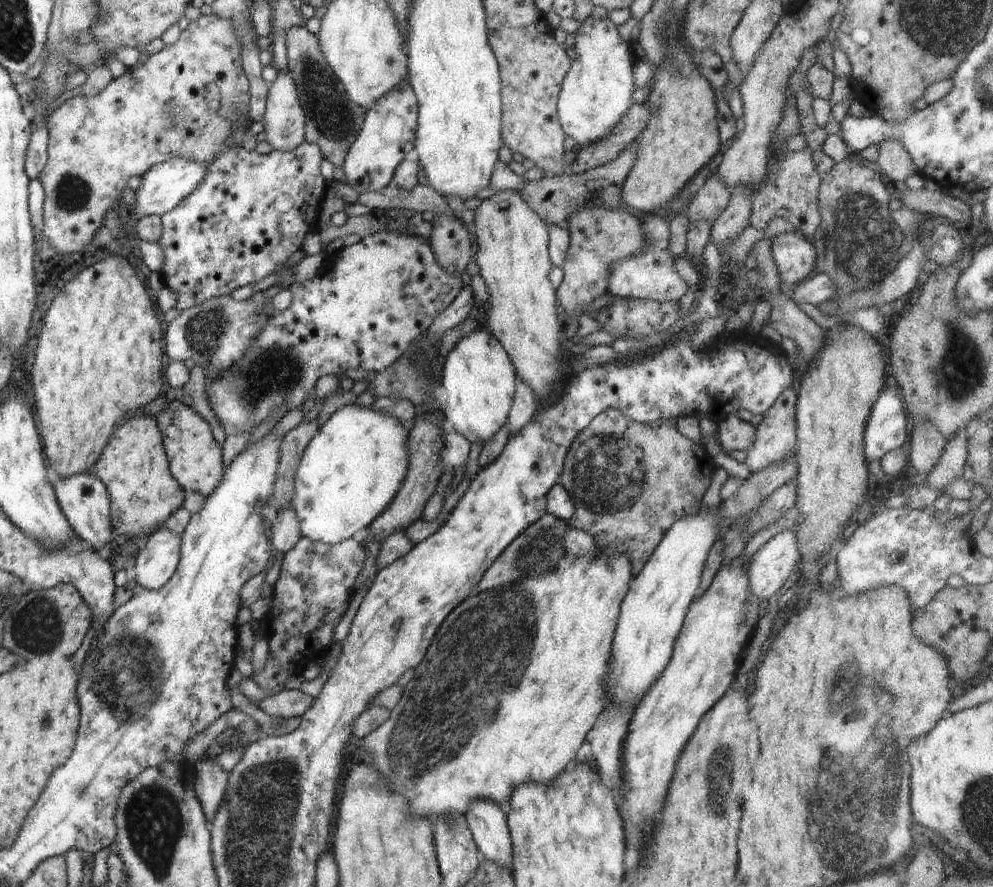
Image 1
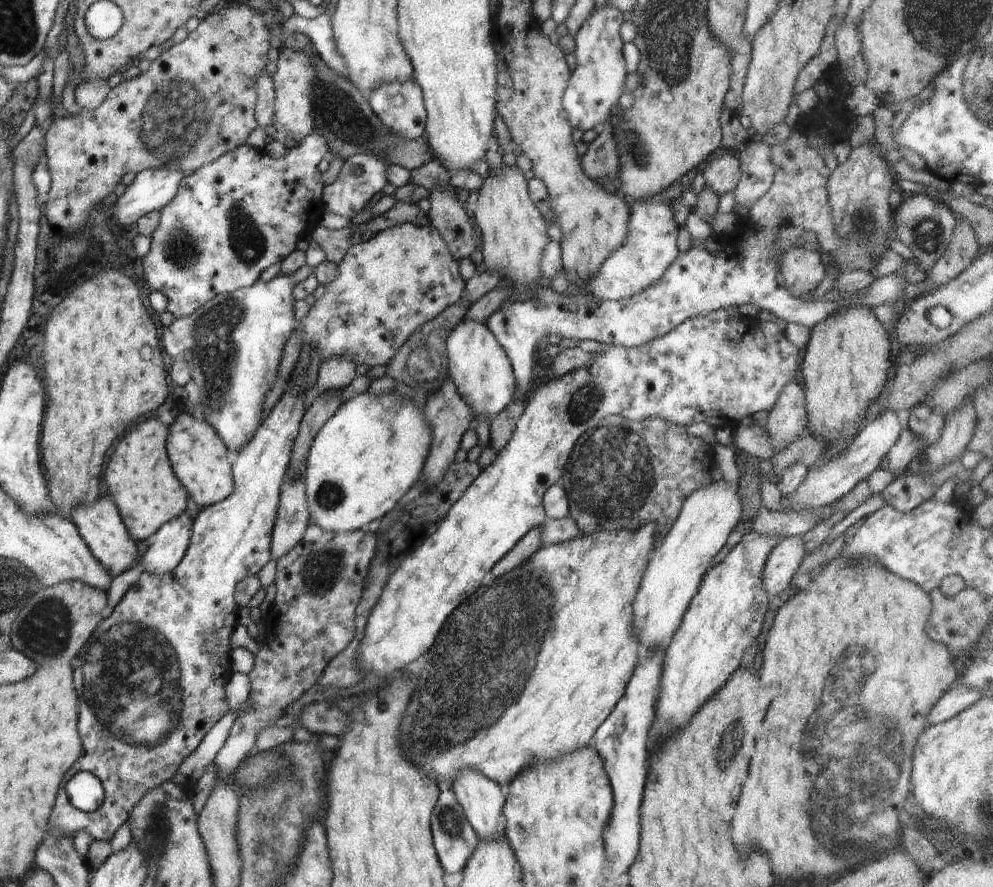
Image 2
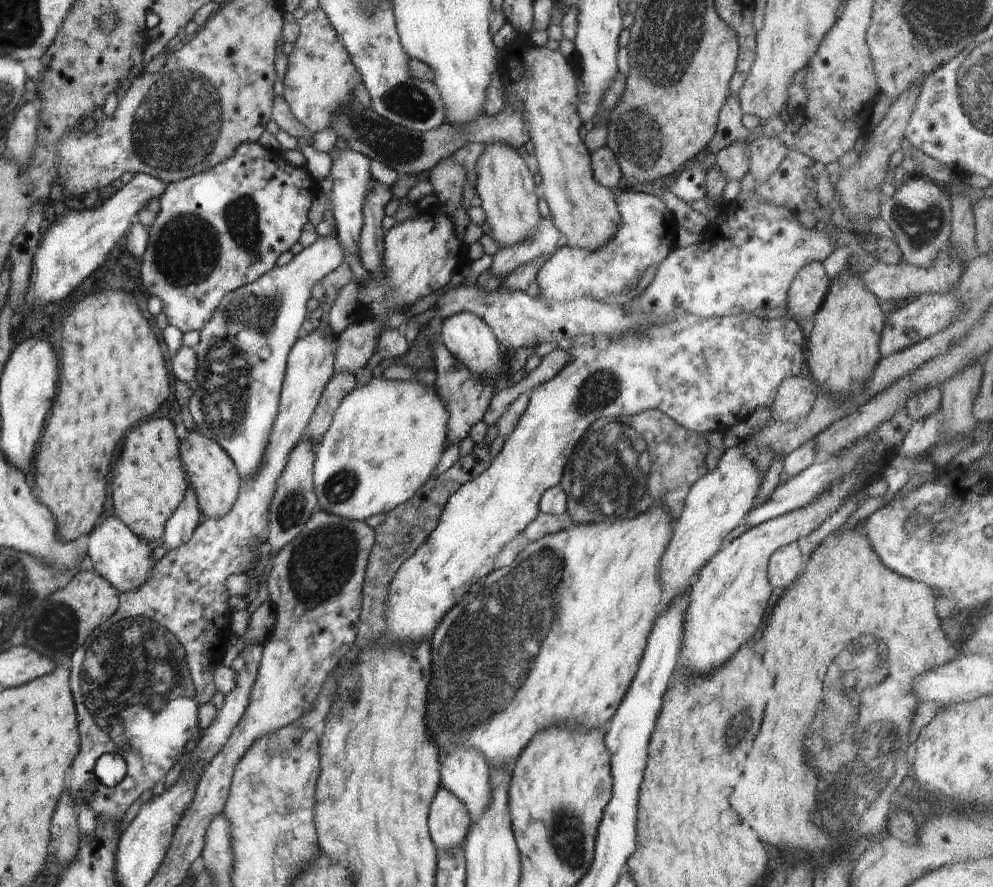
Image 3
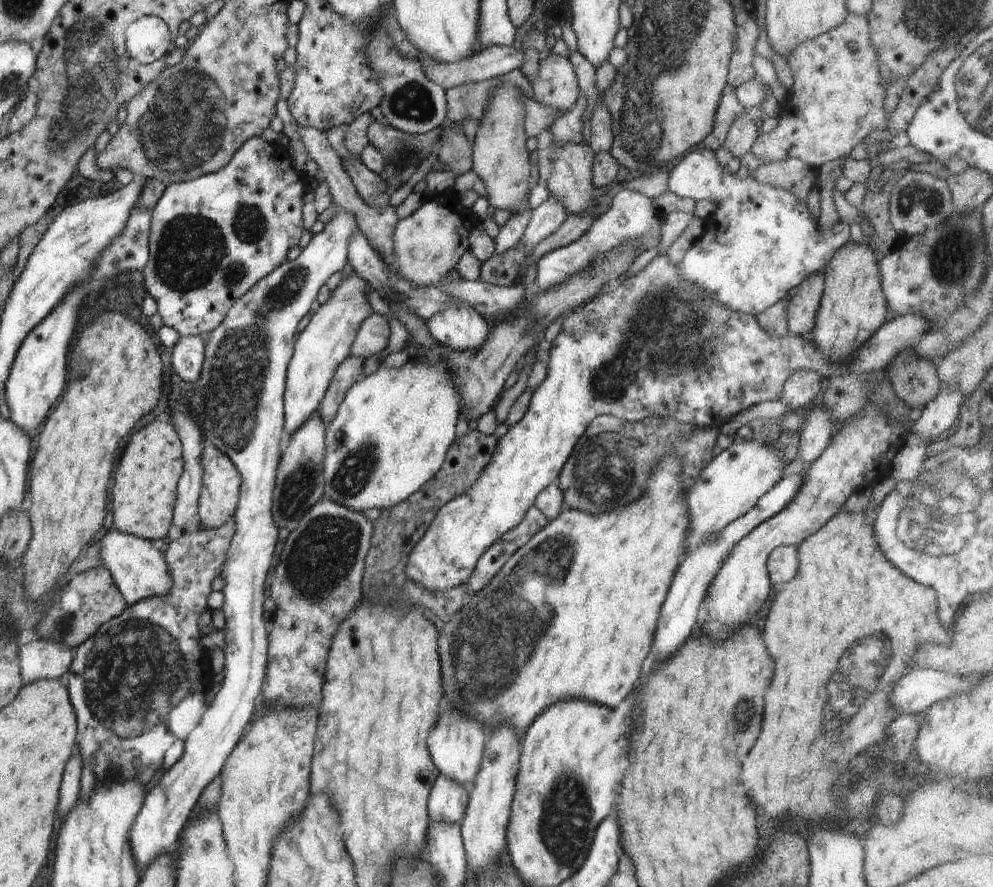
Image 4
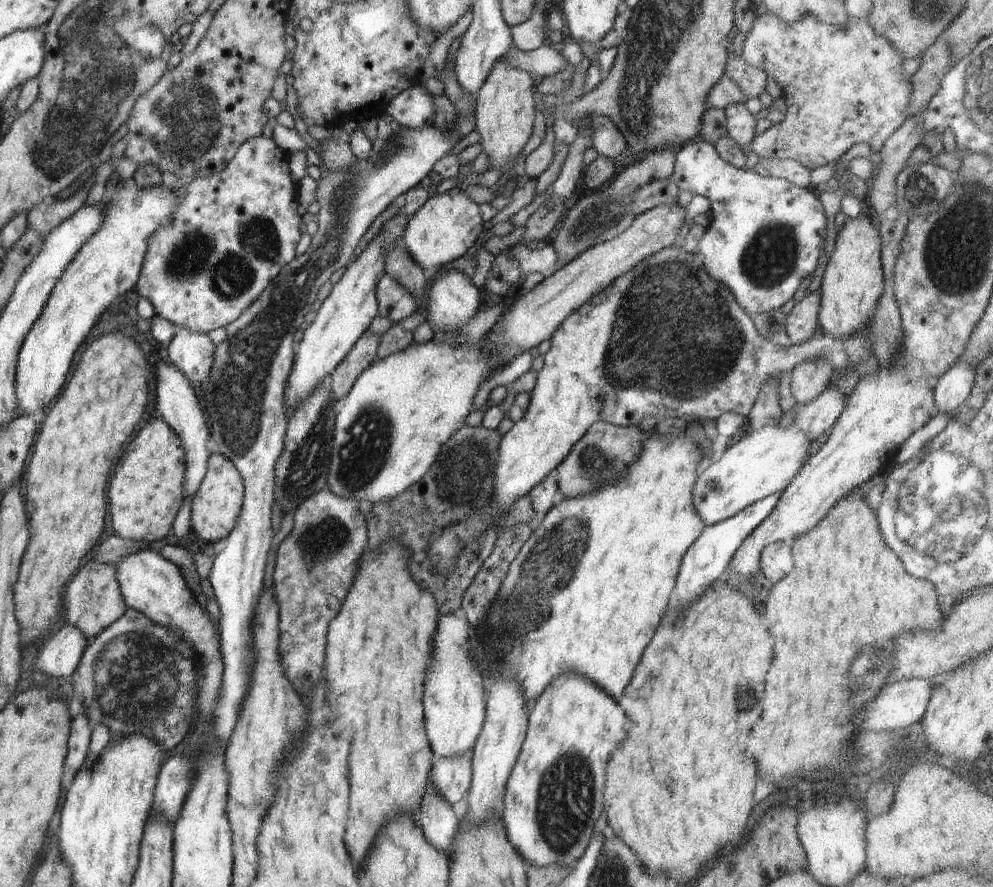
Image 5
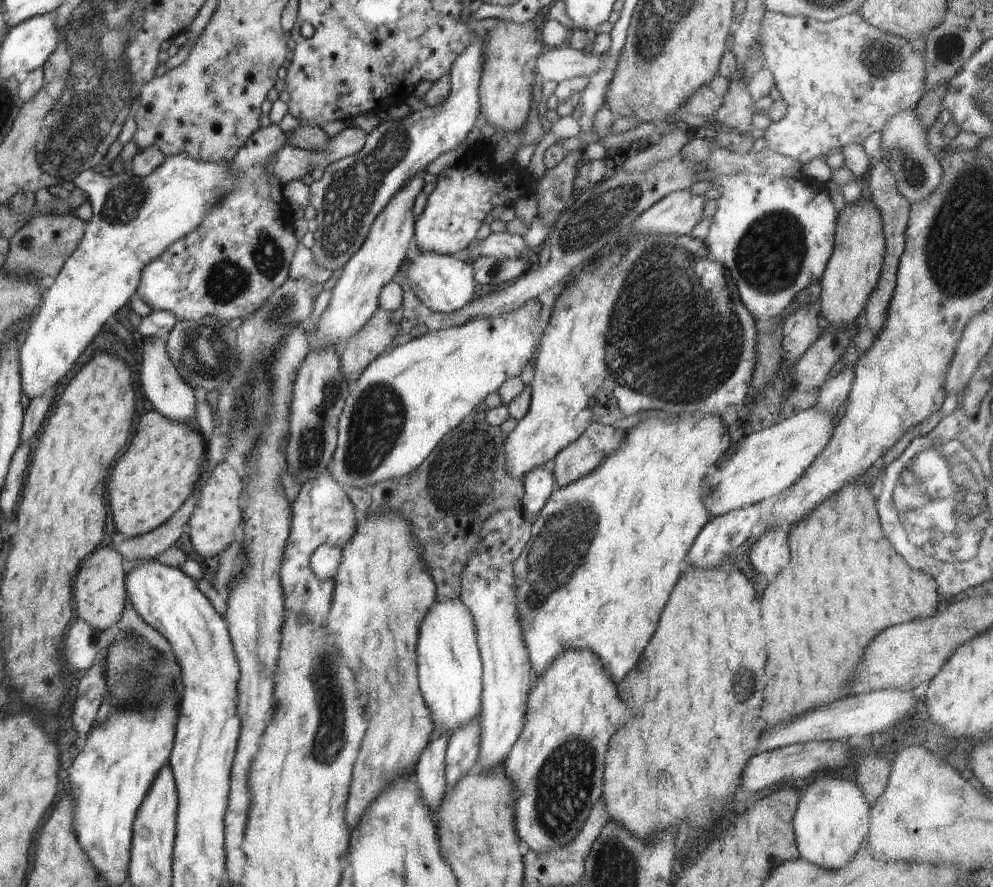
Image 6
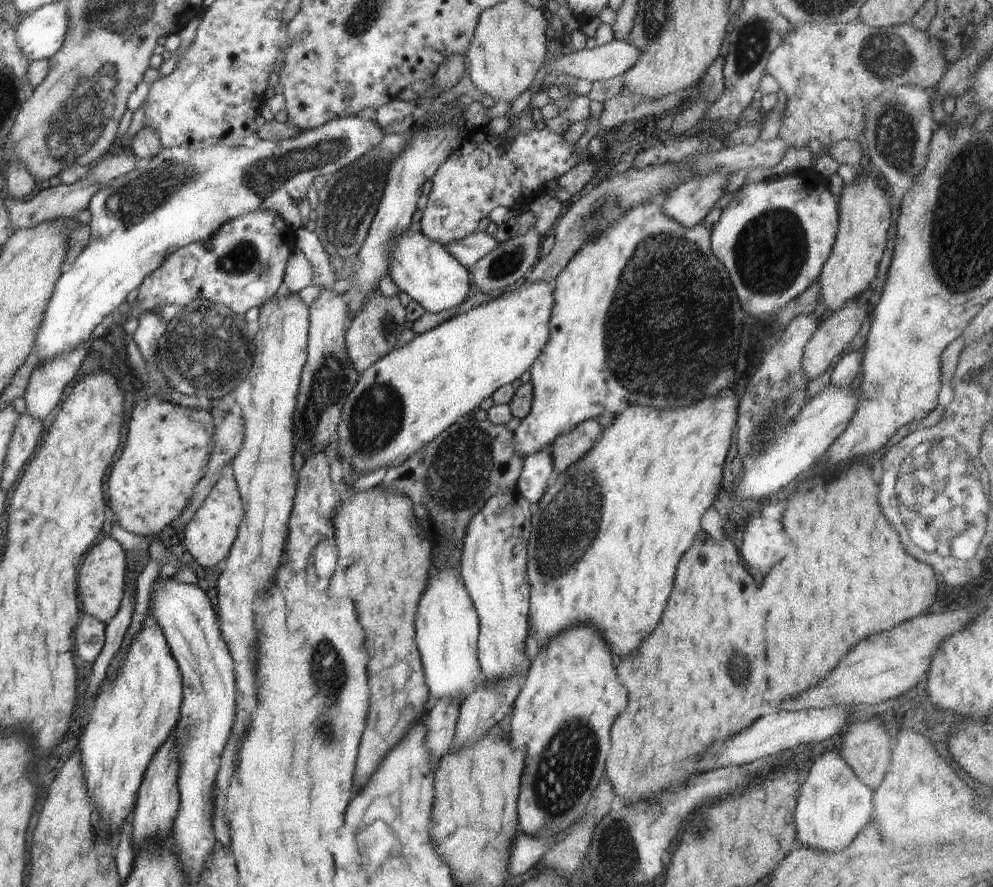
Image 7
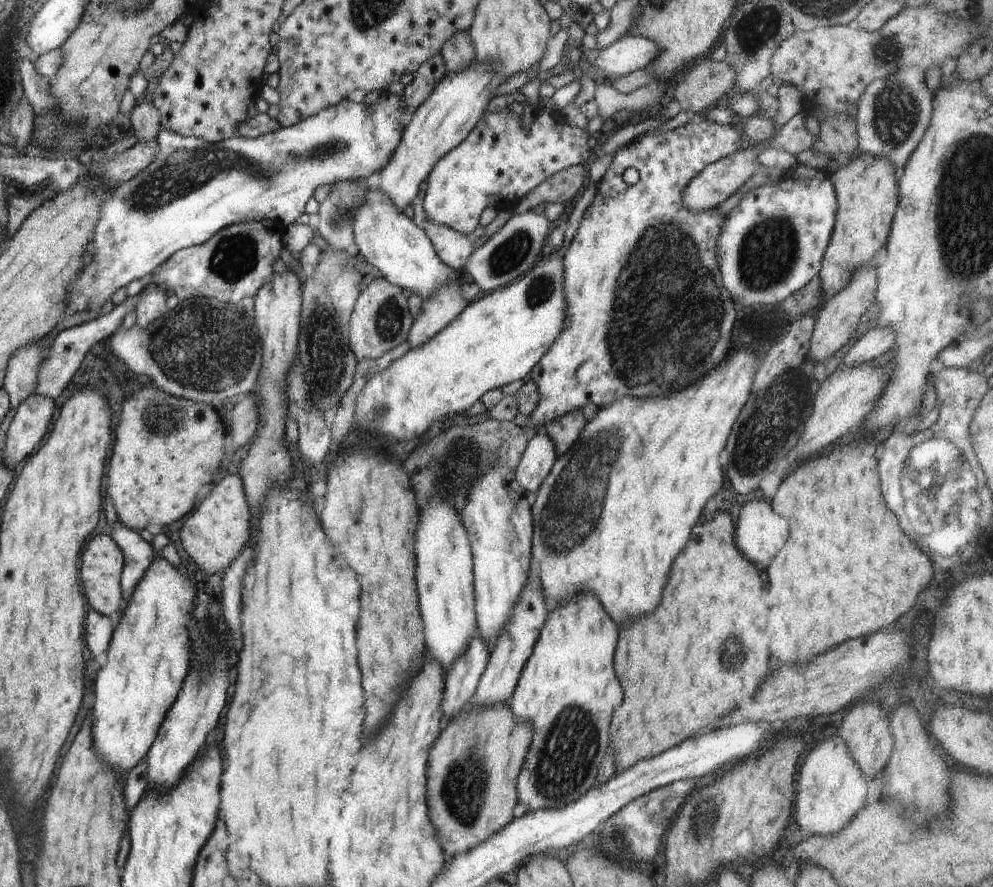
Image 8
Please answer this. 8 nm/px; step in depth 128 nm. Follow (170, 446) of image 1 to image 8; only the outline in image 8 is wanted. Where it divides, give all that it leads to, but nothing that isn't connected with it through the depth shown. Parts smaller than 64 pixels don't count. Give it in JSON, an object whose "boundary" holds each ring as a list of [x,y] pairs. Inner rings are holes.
{"boundary":[[[228,475],[212,487],[211,493],[196,506],[196,512],[186,518],[181,528],[181,543],[204,572],[224,574],[229,564],[249,544],[252,514],[238,475]]]}

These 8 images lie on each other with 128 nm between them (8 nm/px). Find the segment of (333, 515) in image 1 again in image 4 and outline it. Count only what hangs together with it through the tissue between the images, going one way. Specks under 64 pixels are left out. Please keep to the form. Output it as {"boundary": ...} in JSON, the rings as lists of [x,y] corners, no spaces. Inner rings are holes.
{"boundary":[[[412,354],[412,358],[398,369],[380,366],[364,380],[355,382],[345,394],[335,417],[326,422],[324,498],[356,512],[373,507],[390,509],[418,491],[442,467],[449,447],[456,440],[456,426],[463,410],[461,397],[444,364],[428,366],[417,355]]]}

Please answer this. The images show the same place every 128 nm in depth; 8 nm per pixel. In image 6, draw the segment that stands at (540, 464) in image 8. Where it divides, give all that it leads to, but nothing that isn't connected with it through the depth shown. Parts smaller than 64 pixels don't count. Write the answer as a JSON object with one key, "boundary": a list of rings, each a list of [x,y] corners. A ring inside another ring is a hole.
{"boundary":[[[555,459],[548,463],[541,464],[541,467],[531,468],[528,475],[523,476],[524,496],[522,506],[531,514],[538,516],[550,495],[556,489],[554,484],[553,468]]]}

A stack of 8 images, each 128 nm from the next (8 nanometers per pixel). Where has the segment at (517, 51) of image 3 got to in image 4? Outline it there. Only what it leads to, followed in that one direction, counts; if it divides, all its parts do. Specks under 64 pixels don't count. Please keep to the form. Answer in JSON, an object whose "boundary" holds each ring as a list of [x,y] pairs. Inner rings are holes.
{"boundary":[[[555,53],[541,54],[538,77],[530,84],[534,90],[534,100],[563,114],[574,106],[581,94],[571,60]],[[570,143],[560,149],[556,149],[552,145],[547,150],[550,150],[554,167],[547,180],[550,197],[562,199],[563,207],[575,215],[585,215],[586,211],[593,211],[597,199],[594,198],[595,186],[592,184],[595,152],[591,146]]]}

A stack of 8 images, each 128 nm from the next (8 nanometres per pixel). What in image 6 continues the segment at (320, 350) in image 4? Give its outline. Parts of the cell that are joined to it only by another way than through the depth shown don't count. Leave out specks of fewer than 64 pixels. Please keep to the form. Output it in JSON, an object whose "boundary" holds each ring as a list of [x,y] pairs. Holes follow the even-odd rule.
{"boundary":[[[424,171],[413,174],[405,182],[372,223],[366,240],[358,252],[342,267],[342,274],[332,288],[332,298],[320,315],[315,332],[309,336],[312,349],[323,349],[330,345],[342,347],[363,324],[366,324],[379,307],[382,287],[394,280],[405,264],[408,252],[414,244],[415,216],[413,206],[422,192]]]}

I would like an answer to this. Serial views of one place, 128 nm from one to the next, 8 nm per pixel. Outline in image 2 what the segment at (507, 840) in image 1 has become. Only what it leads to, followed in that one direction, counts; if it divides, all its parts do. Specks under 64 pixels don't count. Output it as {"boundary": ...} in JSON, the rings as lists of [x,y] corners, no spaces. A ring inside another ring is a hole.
{"boundary":[[[464,767],[453,780],[451,789],[463,808],[466,820],[480,839],[497,839],[498,835],[504,833],[505,796],[497,782]]]}

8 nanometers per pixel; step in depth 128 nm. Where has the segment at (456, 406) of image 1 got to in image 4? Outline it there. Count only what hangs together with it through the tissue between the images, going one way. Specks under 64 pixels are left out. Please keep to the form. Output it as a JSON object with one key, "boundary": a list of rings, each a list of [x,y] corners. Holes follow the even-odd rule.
{"boundary":[[[458,301],[448,302],[425,324],[438,344],[454,351],[477,350],[489,336],[485,319],[472,306]]]}

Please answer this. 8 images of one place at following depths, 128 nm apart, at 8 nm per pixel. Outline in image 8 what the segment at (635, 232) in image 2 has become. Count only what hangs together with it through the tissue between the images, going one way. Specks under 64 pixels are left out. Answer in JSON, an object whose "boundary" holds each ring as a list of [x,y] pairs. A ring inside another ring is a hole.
{"boundary":[[[428,220],[424,230],[443,263],[456,272],[464,273],[466,261],[474,252],[472,237]]]}

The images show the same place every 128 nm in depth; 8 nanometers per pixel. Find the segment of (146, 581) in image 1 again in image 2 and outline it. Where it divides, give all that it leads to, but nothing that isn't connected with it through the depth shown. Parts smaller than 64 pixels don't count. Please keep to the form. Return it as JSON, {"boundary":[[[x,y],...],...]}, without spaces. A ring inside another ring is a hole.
{"boundary":[[[184,512],[157,530],[141,560],[145,571],[163,575],[174,570],[189,545],[192,523],[193,520]]]}

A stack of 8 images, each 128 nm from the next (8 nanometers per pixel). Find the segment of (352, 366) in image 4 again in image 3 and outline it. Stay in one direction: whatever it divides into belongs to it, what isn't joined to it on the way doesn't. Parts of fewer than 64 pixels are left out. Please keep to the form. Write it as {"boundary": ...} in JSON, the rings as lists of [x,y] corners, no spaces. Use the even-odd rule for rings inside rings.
{"boundary":[[[340,372],[332,375],[305,430],[306,438],[310,439],[314,446],[322,440],[322,435],[328,430],[342,399],[356,387],[356,377],[352,373]]]}

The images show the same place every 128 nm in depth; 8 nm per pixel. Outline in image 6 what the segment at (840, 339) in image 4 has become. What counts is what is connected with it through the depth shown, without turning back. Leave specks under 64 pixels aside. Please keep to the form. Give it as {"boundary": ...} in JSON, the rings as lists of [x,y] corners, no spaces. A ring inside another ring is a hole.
{"boundary":[[[870,199],[846,205],[835,226],[834,252],[820,278],[820,310],[834,329],[862,320],[863,308],[874,292],[885,257],[883,220],[878,207]]]}

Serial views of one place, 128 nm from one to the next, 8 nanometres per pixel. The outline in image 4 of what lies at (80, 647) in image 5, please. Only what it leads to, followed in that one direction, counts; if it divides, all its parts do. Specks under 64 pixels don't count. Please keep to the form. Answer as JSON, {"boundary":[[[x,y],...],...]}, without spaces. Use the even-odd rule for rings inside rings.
{"boundary":[[[24,639],[19,646],[21,679],[60,679],[69,672],[74,654],[74,649],[48,639]]]}

